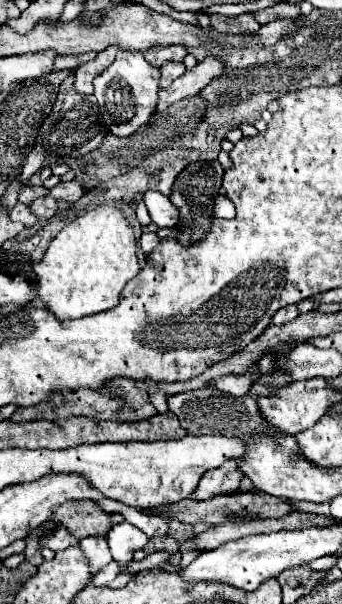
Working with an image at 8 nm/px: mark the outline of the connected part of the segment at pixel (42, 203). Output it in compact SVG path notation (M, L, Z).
M45 196L45 198L39 198L31 204L31 212L37 216L37 220L49 220L55 212L59 210L67 210L71 204L65 202L65 200L55 200L51 196Z

